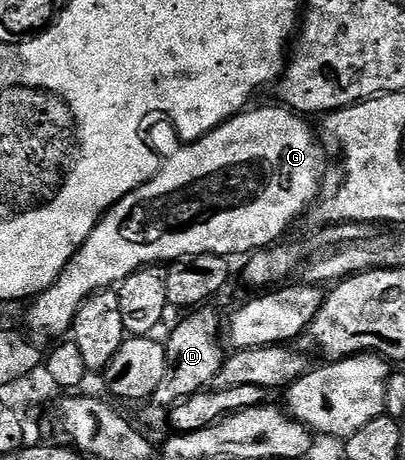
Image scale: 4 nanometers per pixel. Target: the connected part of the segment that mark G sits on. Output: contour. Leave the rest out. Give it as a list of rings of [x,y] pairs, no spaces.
[[[284,107],[276,108],[277,109],[250,108],[248,111],[242,111],[238,113],[237,116],[232,117],[229,121],[224,121],[219,127],[215,127],[215,131],[203,135],[197,141],[190,141],[182,144],[180,146],[182,149],[175,150],[170,157],[166,156],[161,169],[152,179],[147,183],[140,185],[135,191],[128,193],[118,205],[113,206],[113,208],[101,218],[100,223],[93,228],[91,235],[83,243],[81,250],[70,259],[68,265],[65,266],[65,270],[55,279],[53,286],[51,286],[50,289],[43,290],[42,293],[39,293],[36,297],[32,298],[30,305],[33,306],[29,309],[30,327],[28,326],[28,328],[32,330],[34,334],[50,333],[53,337],[58,336],[57,338],[68,334],[73,328],[73,320],[79,311],[79,307],[91,294],[112,290],[118,283],[126,281],[135,271],[139,271],[143,265],[172,263],[180,261],[182,257],[207,255],[208,253],[214,253],[220,257],[233,259],[236,258],[236,253],[252,255],[259,249],[268,249],[270,245],[280,242],[282,238],[284,238],[281,236],[288,231],[289,224],[291,224],[305,208],[306,212],[306,210],[318,200],[319,194],[322,192],[321,180],[325,177],[325,153],[321,150],[321,145],[317,142],[317,137],[313,134],[312,127],[305,122],[308,120],[306,120],[304,116],[294,113],[291,109],[286,109]]]

